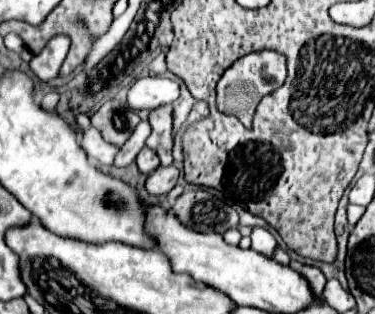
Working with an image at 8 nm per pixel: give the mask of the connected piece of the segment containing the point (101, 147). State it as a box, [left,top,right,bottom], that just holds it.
[79,126,117,166]

